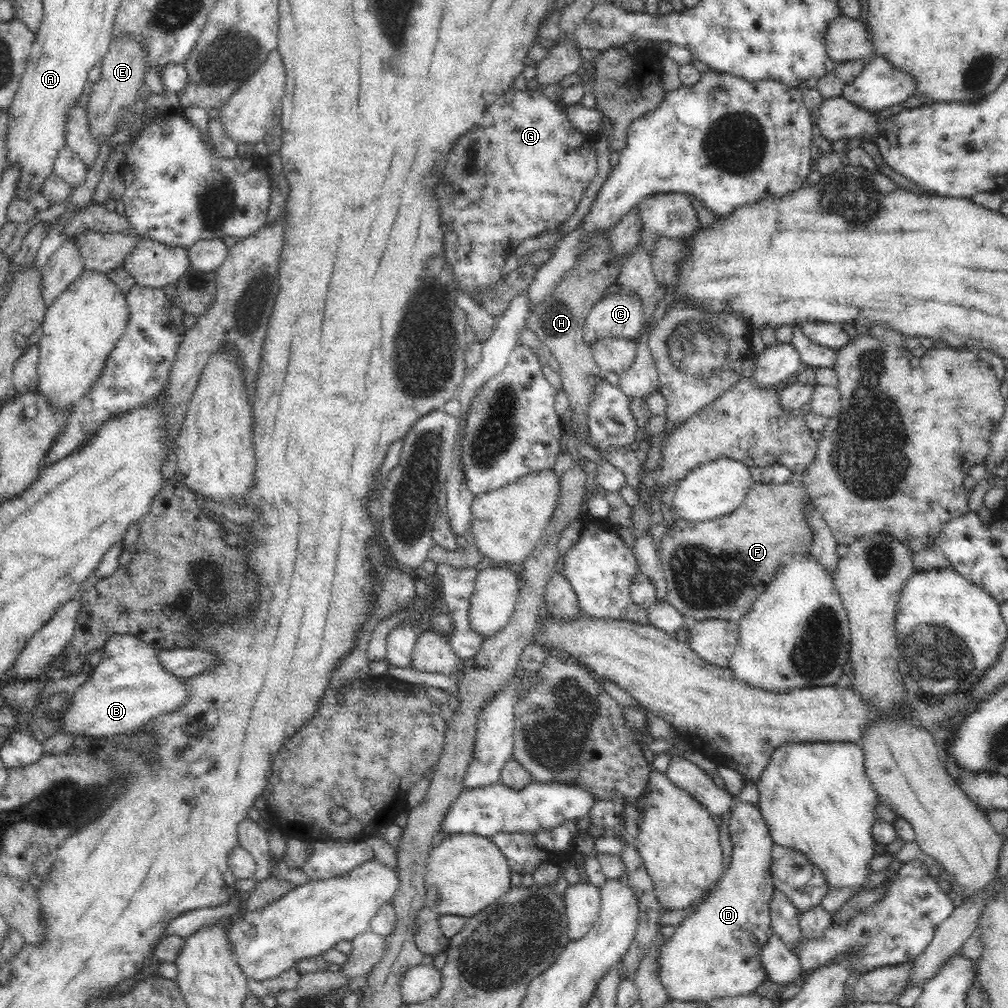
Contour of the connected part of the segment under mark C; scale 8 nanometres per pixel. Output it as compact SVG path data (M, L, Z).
M622 287L612 294L602 297L588 312L584 324L584 341L593 343L594 339L605 336L633 339L642 328L644 320L643 302L636 292Z

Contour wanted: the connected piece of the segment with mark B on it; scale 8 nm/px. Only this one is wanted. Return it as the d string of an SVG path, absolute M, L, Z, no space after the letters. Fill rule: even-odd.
M112 636L106 642L106 646L102 646L102 654L100 664L93 667L90 680L76 690L74 698L67 704L62 724L60 724L64 730L73 733L75 736L90 735L93 738L112 736L117 733L130 733L142 728L150 720L158 718L162 714L172 714L178 708L188 704L192 691L190 691L186 679L170 673L162 665L158 651L152 645L140 640L139 637Z

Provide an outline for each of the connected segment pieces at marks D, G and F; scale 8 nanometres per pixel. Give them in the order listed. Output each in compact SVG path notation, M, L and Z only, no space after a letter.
M735 800L729 813L728 832L732 854L728 868L723 872L719 883L710 890L702 903L694 908L693 914L680 922L675 928L676 932L656 952L658 979L669 1000L706 1004L721 999L732 999L750 995L768 978L762 967L760 948L764 947L772 932L770 900L776 889L771 875L773 838L758 804Z
M512 86L506 92L503 92L502 95L497 96L496 100L493 100L492 104L489 105L484 110L484 116L481 120L476 122L472 128L468 128L468 132L464 132L460 138L454 140L454 146L450 148L450 152L442 160L441 168L444 168L444 170L439 172L439 183L436 183L435 187L431 188L431 193L435 196L435 200L437 200L437 208L439 208L437 223L439 228L441 228L444 260L450 265L454 282L460 289L470 293L472 298L473 290L477 286L488 285L488 287L491 287L496 281L500 280L499 276L503 266L506 264L506 260L523 240L544 234L547 230L552 230L574 214L574 210L580 204L581 196L584 196L597 171L595 144L598 134L595 132L582 132L574 127L565 108L562 108L556 101L552 101L542 94L540 88L535 90L527 88L517 90Z
M756 483L748 492L743 504L727 516L705 522L676 519L660 542L660 560L667 582L667 601L678 609L689 622L698 620L731 620L737 622L747 613L758 596L768 588L768 582L777 566L792 553L810 553L812 533L804 523L801 506L810 501L800 483Z

